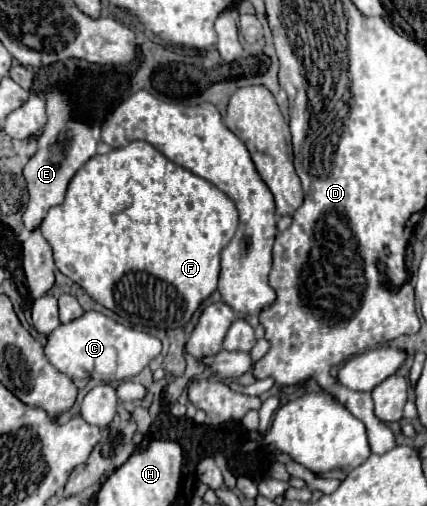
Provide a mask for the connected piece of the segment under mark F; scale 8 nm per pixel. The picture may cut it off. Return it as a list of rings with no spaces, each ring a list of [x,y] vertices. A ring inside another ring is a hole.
[[[132,141],[130,145],[122,147],[122,149],[112,149],[106,155],[96,155],[92,157],[70,181],[68,191],[66,191],[66,199],[62,205],[52,207],[48,211],[48,215],[44,217],[44,223],[40,225],[44,239],[50,243],[52,253],[54,253],[54,263],[58,267],[58,271],[62,275],[66,275],[68,279],[72,279],[74,283],[78,283],[82,289],[88,291],[88,295],[98,301],[100,305],[104,305],[106,309],[118,313],[122,319],[134,323],[134,325],[144,325],[144,327],[162,327],[162,317],[164,317],[164,329],[168,327],[184,327],[190,317],[194,315],[194,311],[200,307],[200,303],[204,299],[210,297],[210,293],[216,289],[218,283],[218,271],[220,271],[220,251],[226,247],[226,243],[232,239],[234,231],[238,227],[238,211],[234,207],[234,203],[210,181],[194,175],[192,171],[172,163],[170,159],[166,159],[158,149],[154,149],[150,143],[146,141]]]

